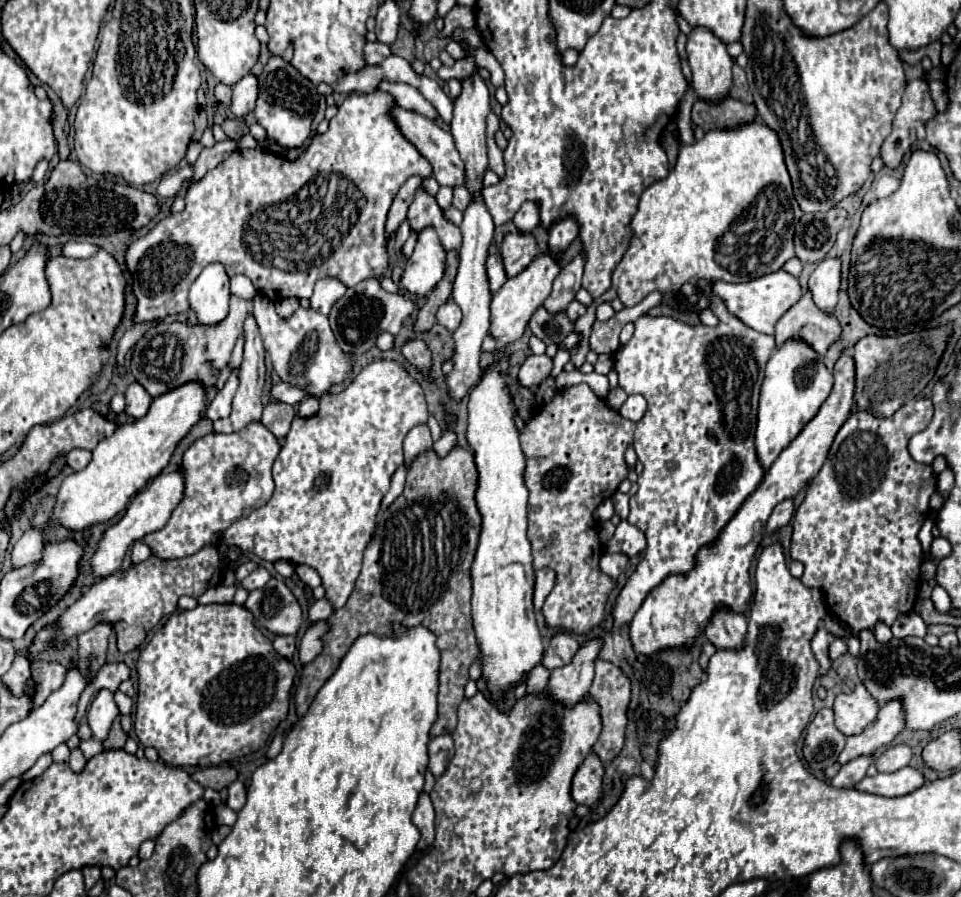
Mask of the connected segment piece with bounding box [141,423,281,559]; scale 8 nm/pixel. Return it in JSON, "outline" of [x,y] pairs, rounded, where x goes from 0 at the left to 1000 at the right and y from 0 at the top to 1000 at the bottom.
{"outline":[[[261,472],[240,485],[220,483],[205,489],[190,507],[193,554],[170,590],[147,601],[157,610],[157,619],[165,623],[188,623],[215,608],[226,608],[242,581],[257,576],[284,552],[282,518],[290,501],[290,492],[272,472]]]}

